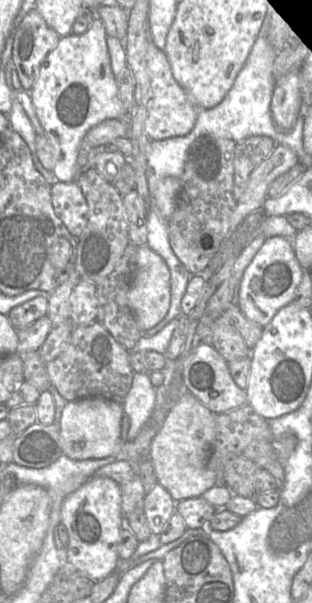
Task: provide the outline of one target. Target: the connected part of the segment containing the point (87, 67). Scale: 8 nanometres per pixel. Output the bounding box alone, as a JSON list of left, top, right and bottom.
[29,17,121,182]

